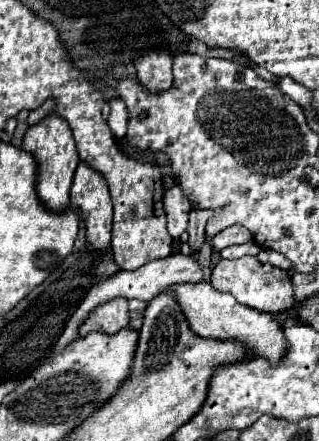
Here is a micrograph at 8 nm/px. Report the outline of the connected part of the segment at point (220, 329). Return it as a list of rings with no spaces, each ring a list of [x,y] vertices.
[[[198,282],[198,284],[174,284],[168,286],[164,292],[172,294],[176,302],[180,304],[186,322],[194,334],[202,338],[214,338],[214,340],[238,340],[250,348],[254,356],[266,358],[270,364],[280,362],[286,340],[284,330],[276,324],[272,314],[264,314],[258,310],[252,310],[250,306],[242,306],[236,302],[236,298],[228,292],[218,292],[212,288],[210,282]]]

